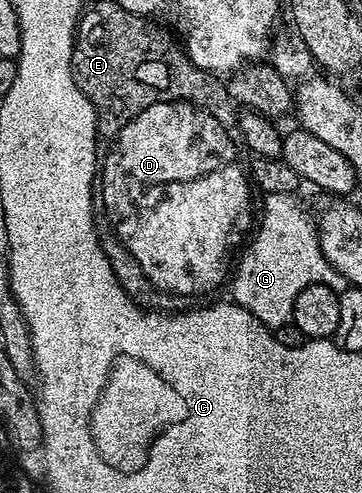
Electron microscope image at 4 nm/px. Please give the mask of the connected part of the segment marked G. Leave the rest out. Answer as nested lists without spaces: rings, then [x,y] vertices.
[[[272,194],[263,199],[258,233],[247,246],[242,261],[239,264],[237,261],[233,273],[233,303],[248,310],[248,314],[255,316],[265,328],[271,330],[293,321],[296,298],[308,286],[327,284],[338,290],[344,284],[341,274],[324,258],[315,221],[298,205],[298,198],[294,194]]]

